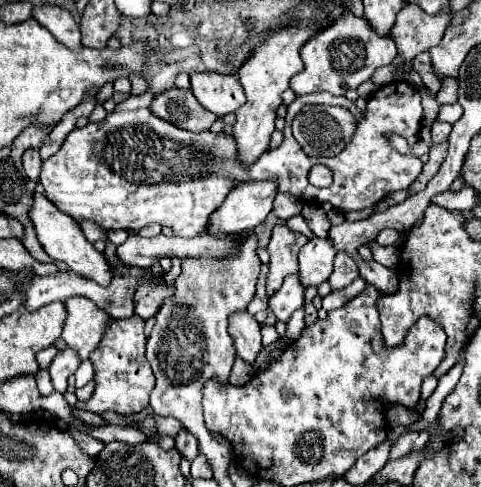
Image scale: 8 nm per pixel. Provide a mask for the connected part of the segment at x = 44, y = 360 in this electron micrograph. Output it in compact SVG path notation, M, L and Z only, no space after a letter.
M50 345L50 347L42 349L42 351L36 355L36 361L38 361L38 365L40 365L42 369L48 369L50 363L52 363L52 359L54 359L54 355L56 355L56 347Z

